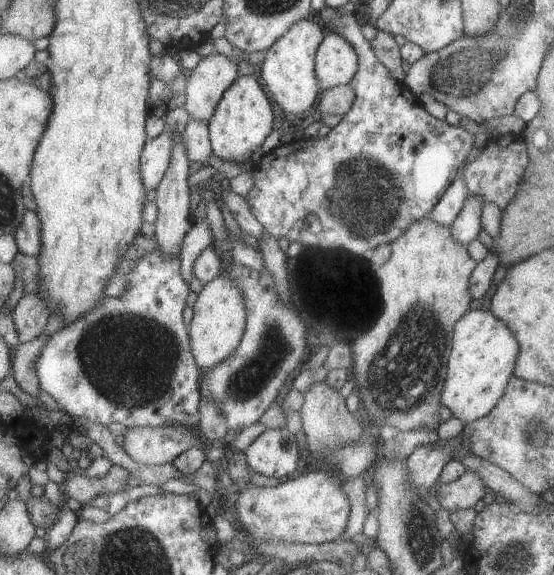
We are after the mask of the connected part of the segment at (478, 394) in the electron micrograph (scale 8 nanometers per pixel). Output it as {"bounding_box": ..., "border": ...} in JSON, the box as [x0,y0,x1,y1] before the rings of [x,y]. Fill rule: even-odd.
{"bounding_box":[441,309,519,424],"border":[[[477,309],[465,313],[454,326],[441,404],[463,424],[483,418],[495,408],[509,379],[514,376],[518,354],[519,342],[503,320],[495,318],[490,310]]]}

